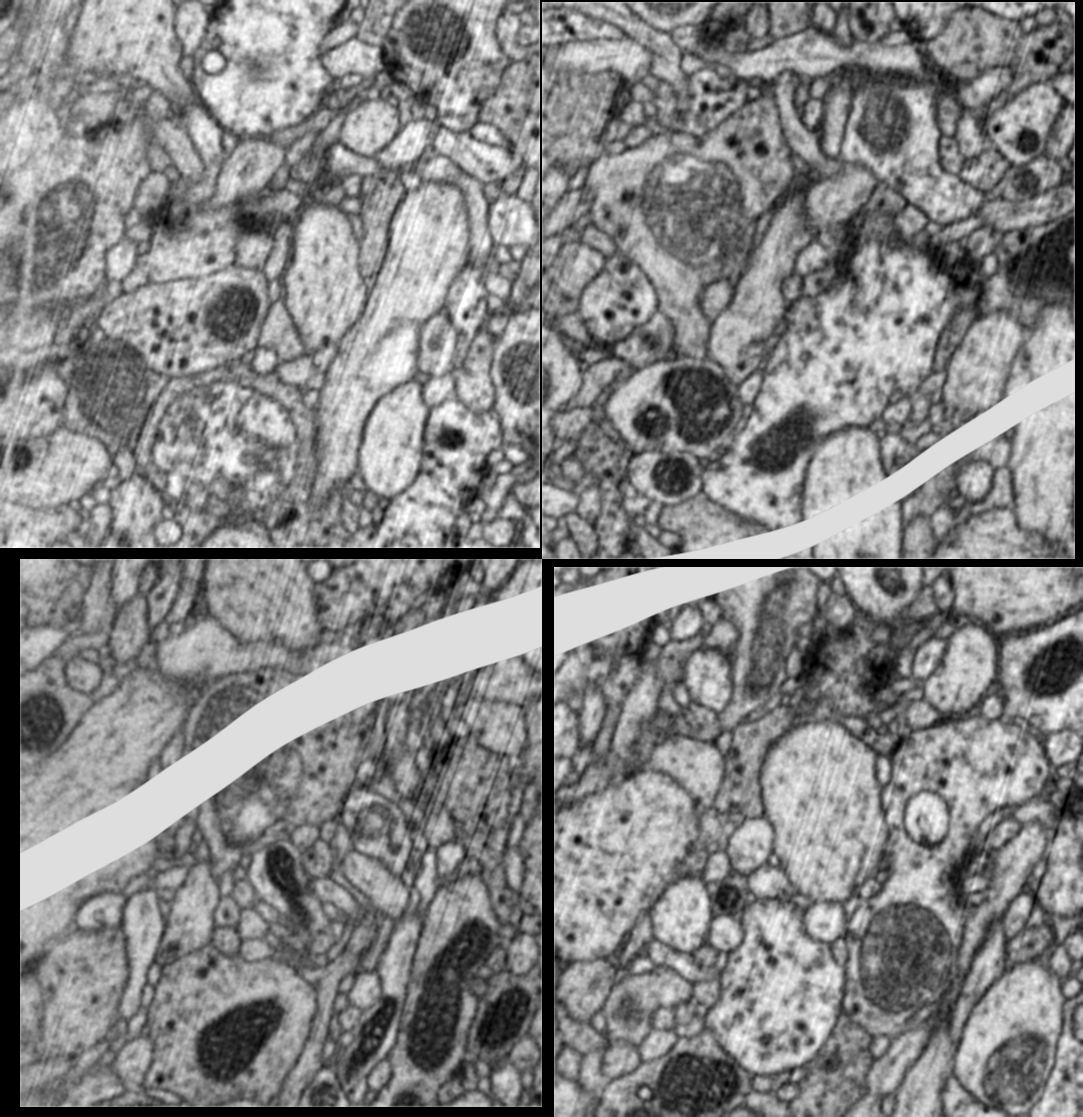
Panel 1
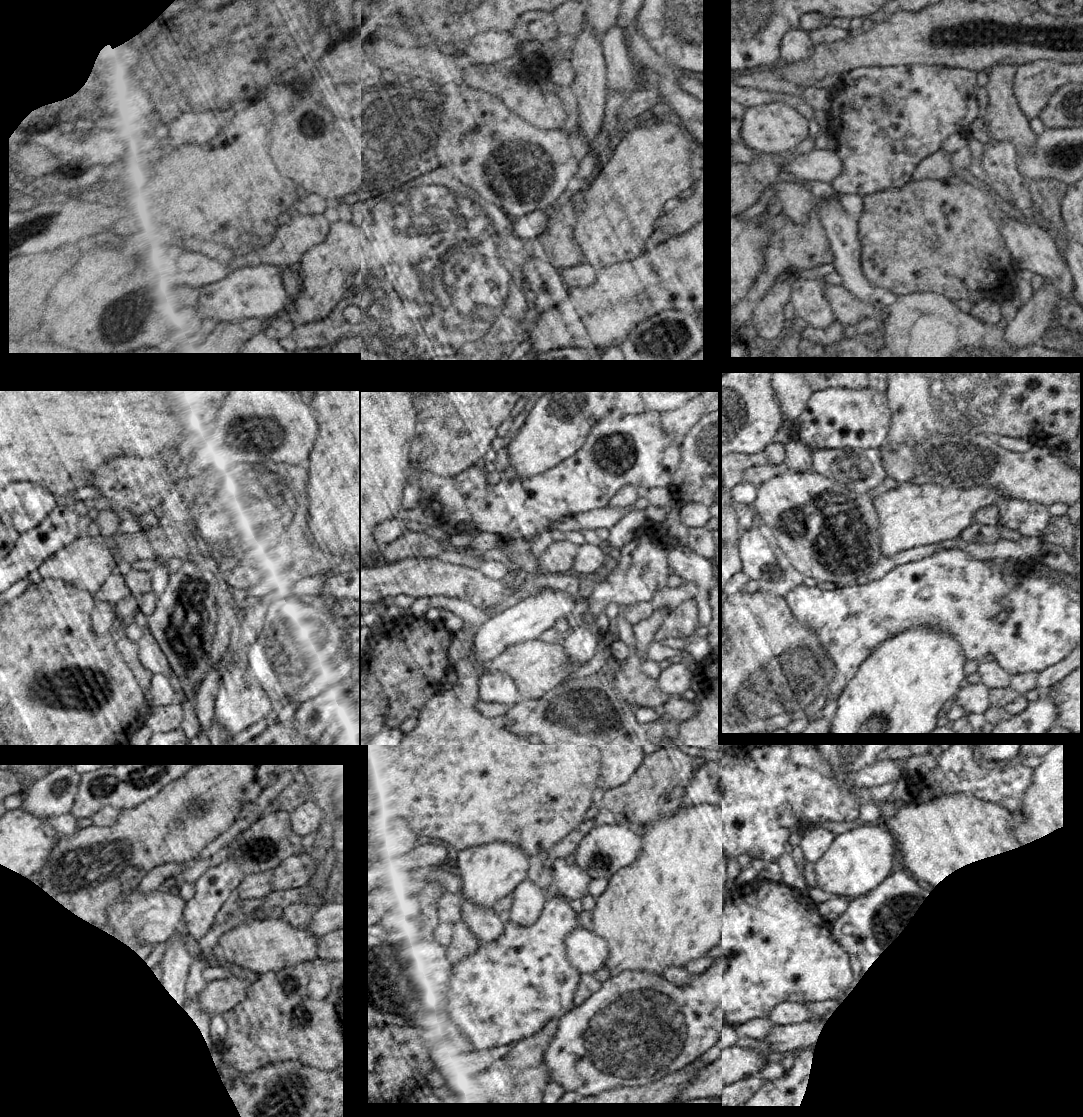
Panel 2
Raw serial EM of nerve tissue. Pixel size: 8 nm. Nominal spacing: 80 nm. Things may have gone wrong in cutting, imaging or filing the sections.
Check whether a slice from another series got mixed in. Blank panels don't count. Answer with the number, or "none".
none

